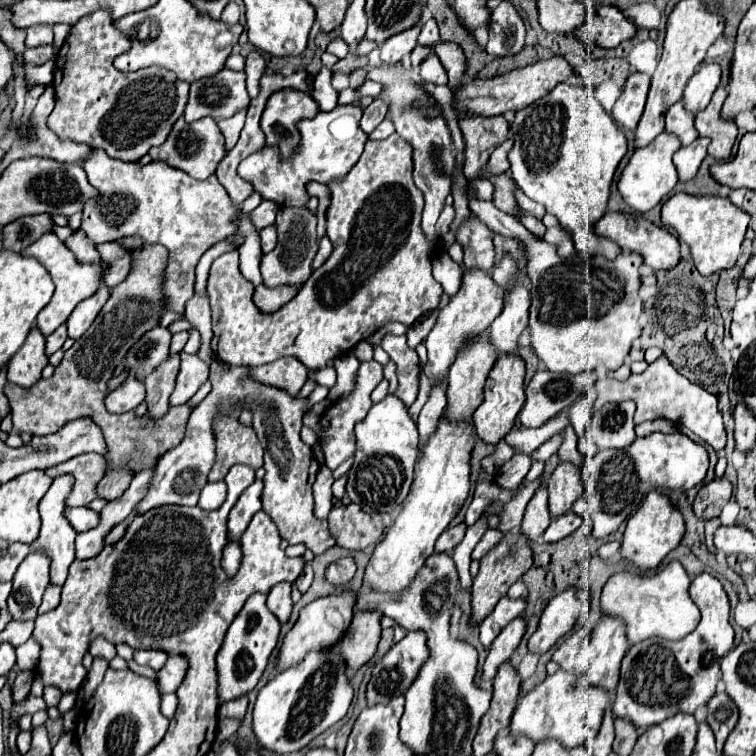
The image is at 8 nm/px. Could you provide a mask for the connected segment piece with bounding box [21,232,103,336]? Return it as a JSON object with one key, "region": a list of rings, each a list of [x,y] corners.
{"region":[[[53,232],[51,234],[43,234],[43,238],[39,238],[39,242],[33,242],[29,248],[25,248],[21,252],[23,256],[33,256],[37,258],[45,268],[47,272],[51,274],[53,282],[55,282],[55,292],[53,292],[53,298],[51,302],[39,312],[37,316],[37,328],[47,336],[51,334],[55,328],[59,328],[63,322],[67,322],[69,314],[73,312],[73,308],[89,298],[91,294],[95,294],[95,290],[99,288],[99,280],[101,280],[101,272],[103,272],[103,266],[101,264],[79,264],[73,256],[73,252],[65,246],[65,242],[61,242]]]}

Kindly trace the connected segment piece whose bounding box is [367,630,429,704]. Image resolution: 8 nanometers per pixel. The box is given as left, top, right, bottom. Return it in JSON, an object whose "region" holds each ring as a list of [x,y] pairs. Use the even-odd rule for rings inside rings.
{"region":[[[413,630],[407,632],[403,640],[393,644],[393,648],[375,664],[373,676],[367,684],[367,702],[369,704],[381,704],[389,702],[395,696],[405,694],[405,690],[415,682],[421,666],[429,660],[429,646],[427,646],[427,636],[423,630]]]}

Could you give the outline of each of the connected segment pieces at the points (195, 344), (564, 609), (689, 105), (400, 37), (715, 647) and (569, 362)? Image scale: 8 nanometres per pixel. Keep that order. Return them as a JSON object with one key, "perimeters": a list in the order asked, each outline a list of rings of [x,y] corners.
{"perimeters":[[[[191,329],[188,331],[189,339],[183,348],[183,351],[188,354],[196,354],[201,344],[201,336],[197,329]]],[[[577,588],[565,590],[563,594],[557,594],[555,598],[551,598],[547,608],[543,610],[537,630],[527,642],[529,652],[545,654],[561,636],[565,636],[573,628],[581,610],[583,610],[583,604],[577,596]]],[[[703,64],[691,76],[691,80],[687,82],[685,92],[683,92],[683,104],[685,104],[687,112],[695,114],[709,104],[715,88],[719,84],[719,78],[721,78],[719,64]]],[[[421,18],[415,26],[403,30],[403,32],[391,36],[391,38],[387,38],[385,44],[383,44],[383,50],[381,50],[381,60],[383,60],[385,64],[401,62],[401,60],[415,48],[417,36],[419,36],[421,28],[423,28],[423,18]]],[[[703,572],[693,578],[689,594],[701,610],[701,622],[695,628],[695,632],[691,632],[689,636],[685,636],[683,640],[677,640],[677,642],[663,640],[663,638],[647,638],[639,644],[631,646],[623,658],[621,680],[617,686],[617,700],[615,700],[613,712],[615,712],[615,716],[629,718],[631,722],[635,722],[637,728],[653,726],[657,722],[663,722],[663,718],[669,718],[671,714],[677,714],[677,712],[693,714],[699,706],[707,706],[707,702],[715,694],[715,686],[721,678],[719,660],[731,650],[733,636],[735,636],[733,626],[729,622],[729,600],[727,600],[727,594],[725,594],[721,582],[715,576],[711,576],[709,572]]],[[[469,194],[469,206],[491,232],[517,238],[523,246],[527,276],[531,278],[531,346],[547,370],[579,374],[583,370],[595,370],[599,364],[607,370],[617,370],[625,362],[633,340],[641,334],[639,316],[643,304],[637,296],[637,270],[643,258],[639,254],[621,254],[615,260],[601,256],[601,264],[599,258],[587,258],[585,254],[561,258],[553,244],[529,232],[517,218],[495,208],[493,202],[475,200]]]]}

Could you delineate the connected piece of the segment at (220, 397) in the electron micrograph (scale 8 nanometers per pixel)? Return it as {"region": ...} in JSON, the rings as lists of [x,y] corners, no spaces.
{"region":[[[213,360],[209,382],[213,386],[211,392],[191,412],[183,440],[159,458],[149,492],[139,502],[135,512],[151,510],[163,504],[197,506],[199,492],[207,484],[207,476],[215,464],[215,442],[217,442],[213,430],[215,416],[219,414],[233,416],[247,408],[253,414],[253,428],[259,436],[261,446],[265,448],[265,452],[271,452],[271,456],[269,454],[265,456],[265,464],[263,464],[263,468],[267,470],[263,478],[265,482],[263,510],[279,528],[281,538],[289,540],[289,544],[305,542],[307,548],[315,552],[315,556],[335,546],[327,522],[317,520],[313,514],[313,482],[317,474],[317,460],[313,458],[311,448],[299,438],[305,416],[305,404],[301,404],[283,388],[275,388],[253,380],[249,366],[231,366]]]}

